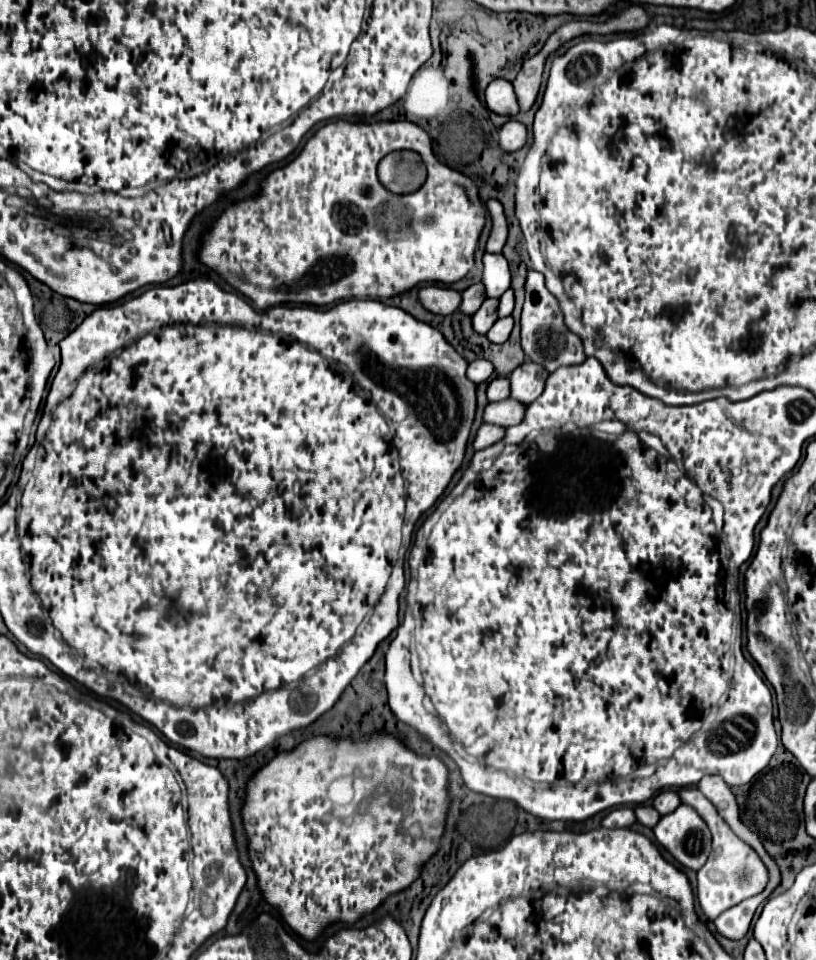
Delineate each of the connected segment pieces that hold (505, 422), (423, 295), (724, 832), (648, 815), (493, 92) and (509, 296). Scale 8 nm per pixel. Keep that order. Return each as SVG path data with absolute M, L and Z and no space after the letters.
M503 399L503 401L487 405L487 409L483 413L483 421L501 425L501 427L511 427L511 425L519 425L523 421L525 411L527 411L525 403L513 401L513 399Z
M425 287L419 291L419 299L435 315L451 315L461 305L461 293L451 287Z
M697 787L681 789L679 797L685 805L691 805L705 819L705 823L709 825L709 829L713 833L713 851L711 851L707 863L697 871L697 899L701 903L701 909L705 911L705 915L709 919L717 919L729 907L761 893L767 887L769 873L767 873L765 863L757 857L757 853L729 829L729 825L717 813L713 803Z
M639 805L639 807L635 807L635 815L637 815L637 821L647 825L647 827L655 827L657 821L661 819L661 815L651 805Z
M495 79L489 83L487 93L485 93L485 103L487 103L489 111L493 111L497 115L515 117L519 113L519 103L517 103L513 85L505 79Z
M507 289L503 295L501 295L501 303L499 303L499 317L507 317L513 313L513 307L515 307L515 295L513 295L513 289Z

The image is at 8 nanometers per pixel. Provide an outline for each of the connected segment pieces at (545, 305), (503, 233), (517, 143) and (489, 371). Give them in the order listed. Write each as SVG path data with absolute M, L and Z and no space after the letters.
M529 271L525 283L525 305L521 315L521 347L529 361L543 365L549 373L563 365L583 363L587 359L587 355L583 353L581 339L567 329L559 301L549 293L549 289L545 287L545 277L537 271Z
M489 199L487 209L489 209L491 219L493 219L493 229L491 229L491 235L487 241L487 251L489 253L501 253L501 249L507 241L507 231L509 231L509 225L507 225L507 219L503 213L503 205L497 199Z
M507 121L501 129L499 129L499 145L505 151L517 151L527 143L527 127L521 121Z
M477 359L477 361L473 361L473 363L469 365L469 369L467 369L467 377L469 377L471 381L475 381L475 383L483 383L483 381L487 381L491 375L493 375L493 363L487 361L487 359Z

